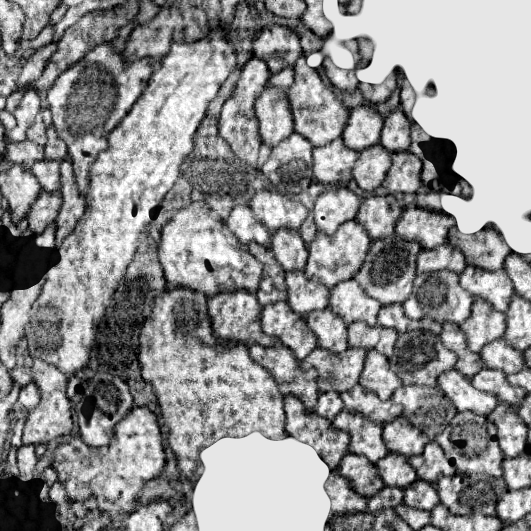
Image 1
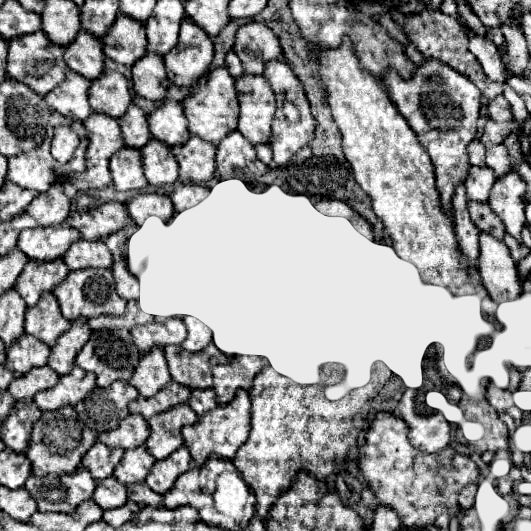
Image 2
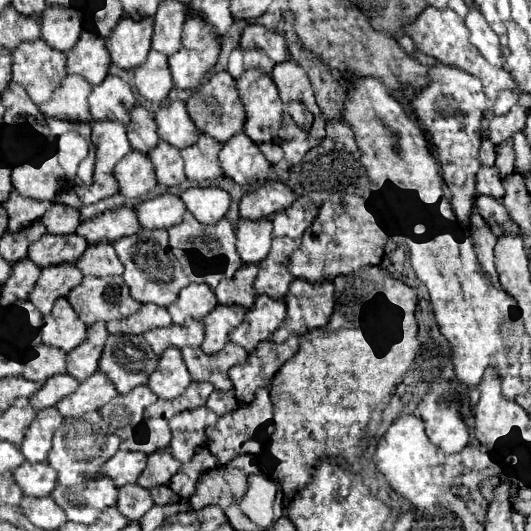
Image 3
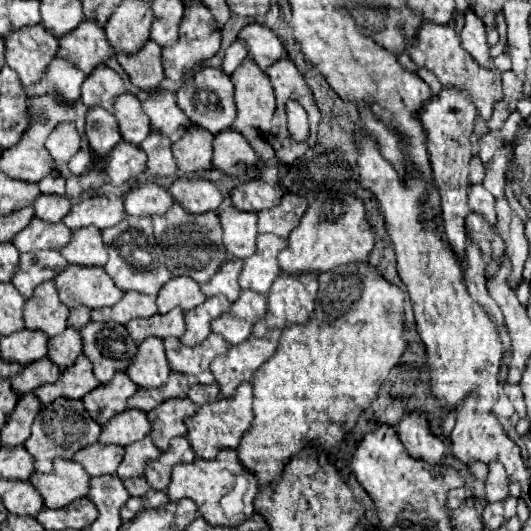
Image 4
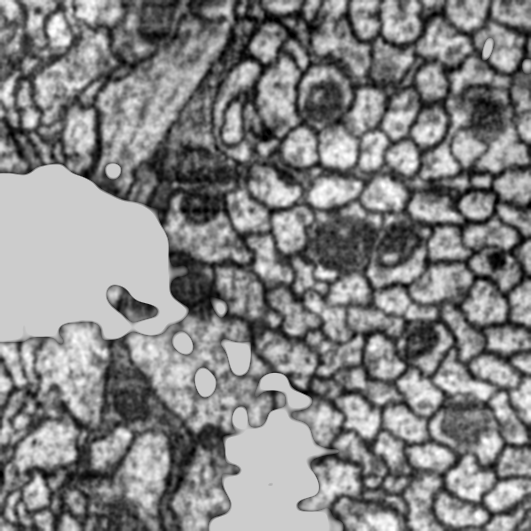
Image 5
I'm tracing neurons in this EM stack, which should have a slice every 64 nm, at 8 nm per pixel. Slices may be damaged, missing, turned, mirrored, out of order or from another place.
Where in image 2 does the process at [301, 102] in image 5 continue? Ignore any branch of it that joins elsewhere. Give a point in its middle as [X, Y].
[212, 111]

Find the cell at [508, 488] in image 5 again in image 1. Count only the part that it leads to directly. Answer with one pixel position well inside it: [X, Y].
[514, 505]

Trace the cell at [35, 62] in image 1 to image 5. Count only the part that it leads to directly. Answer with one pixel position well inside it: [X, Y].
[59, 34]

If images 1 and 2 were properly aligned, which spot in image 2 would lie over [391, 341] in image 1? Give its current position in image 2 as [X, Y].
[139, 341]

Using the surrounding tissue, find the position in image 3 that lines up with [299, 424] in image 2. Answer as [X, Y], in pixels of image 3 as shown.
[321, 423]

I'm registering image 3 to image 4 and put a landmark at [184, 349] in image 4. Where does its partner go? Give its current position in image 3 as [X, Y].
[202, 354]

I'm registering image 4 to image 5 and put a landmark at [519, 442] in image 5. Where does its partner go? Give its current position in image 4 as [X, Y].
[11, 442]

